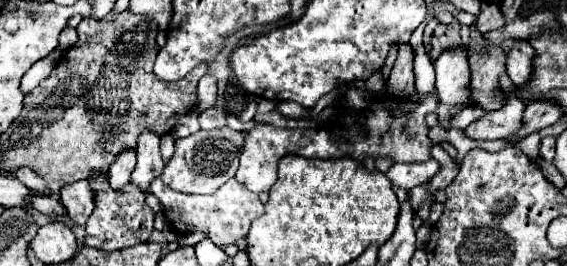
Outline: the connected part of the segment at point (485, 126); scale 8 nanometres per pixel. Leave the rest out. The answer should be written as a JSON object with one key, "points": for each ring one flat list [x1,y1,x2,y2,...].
{"points":[[506,72,500,77,499,82,501,89,505,89,505,93,509,95,505,105,499,111,491,111,479,121,473,121,465,129,467,137,471,139,507,139,509,135,515,135,521,129,525,103,513,89,513,83]]}

